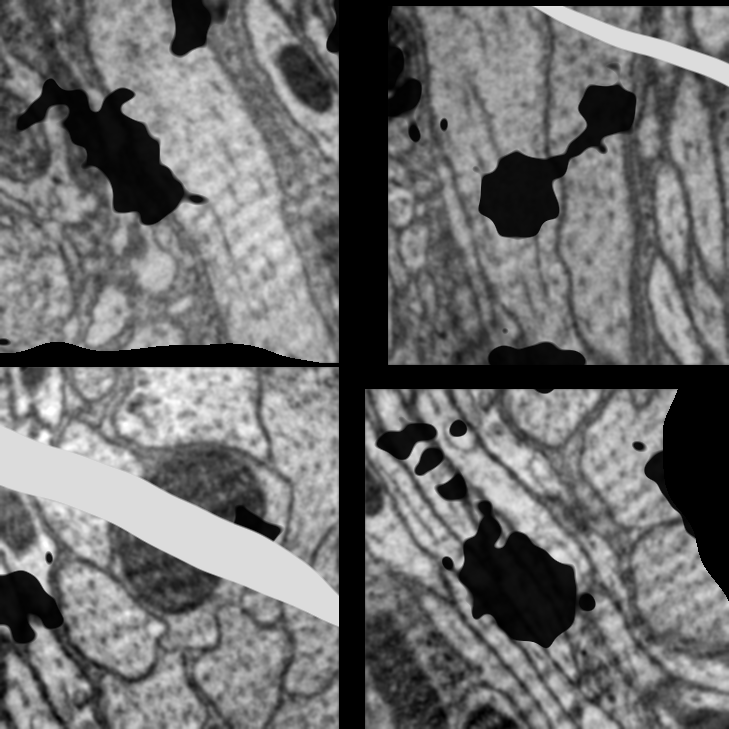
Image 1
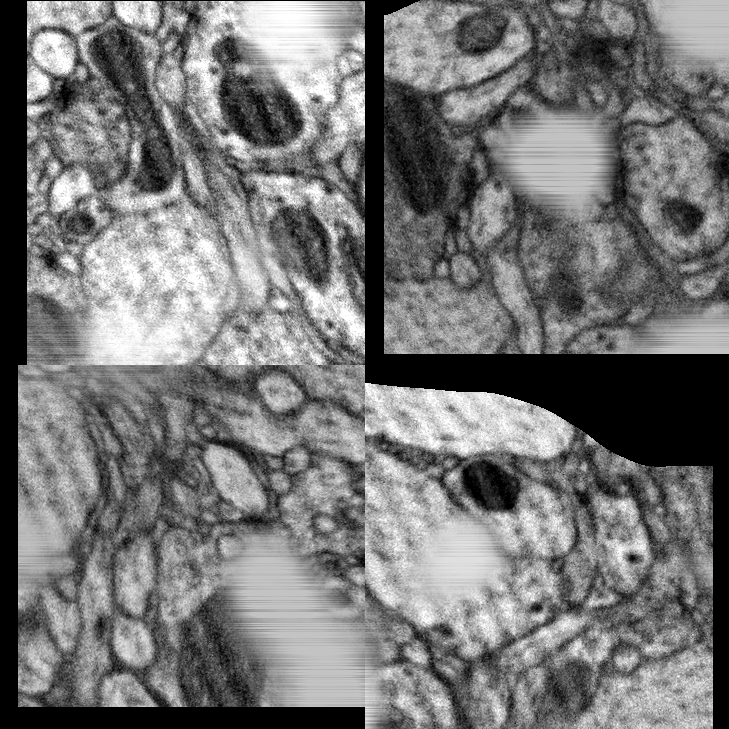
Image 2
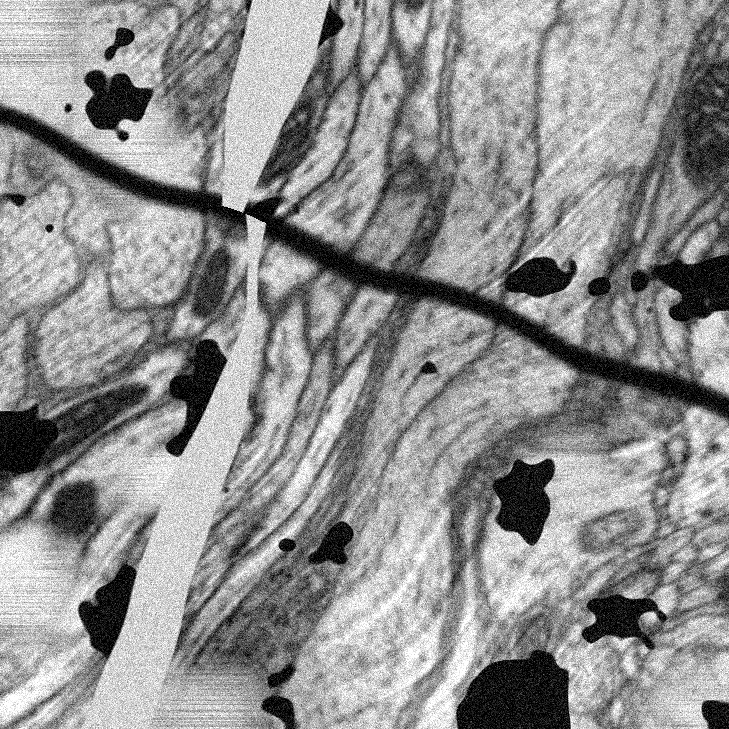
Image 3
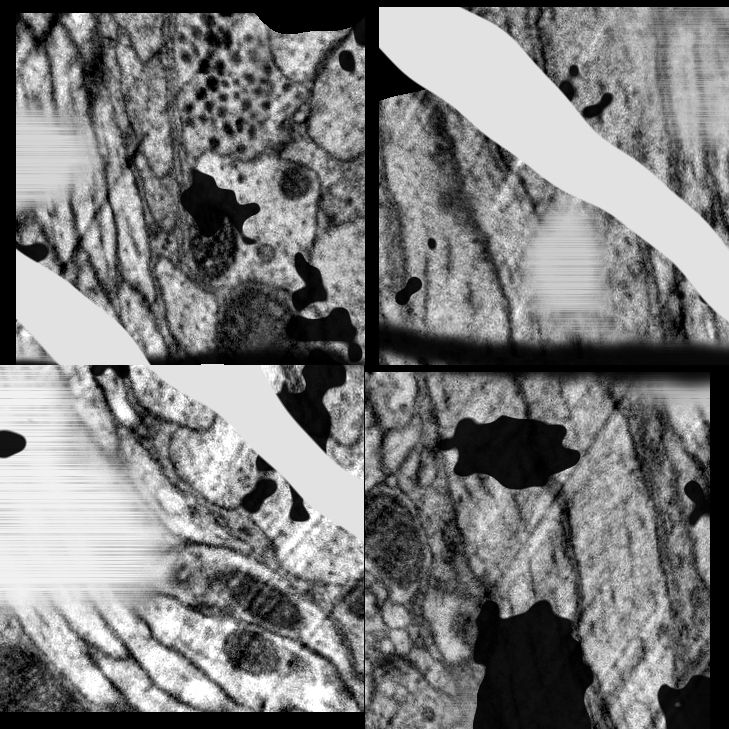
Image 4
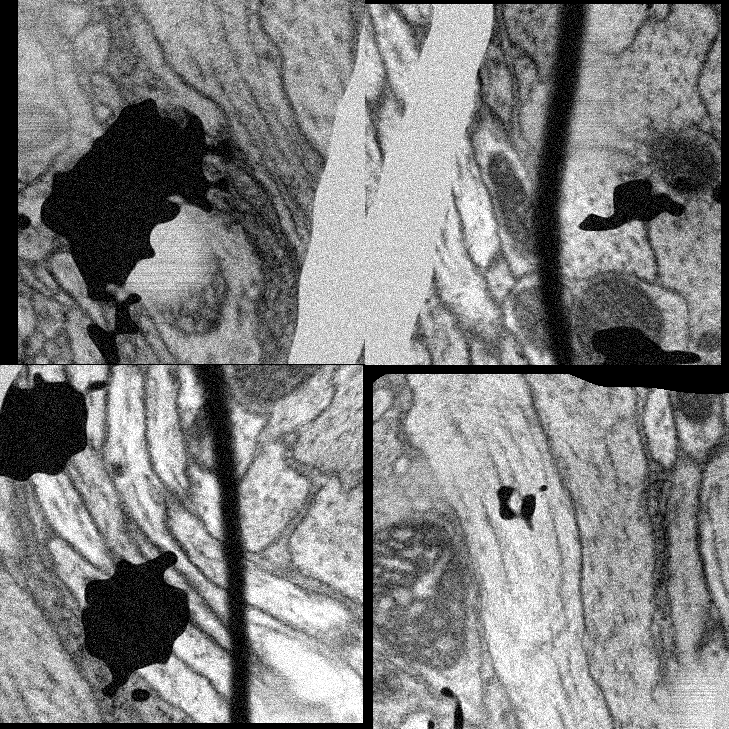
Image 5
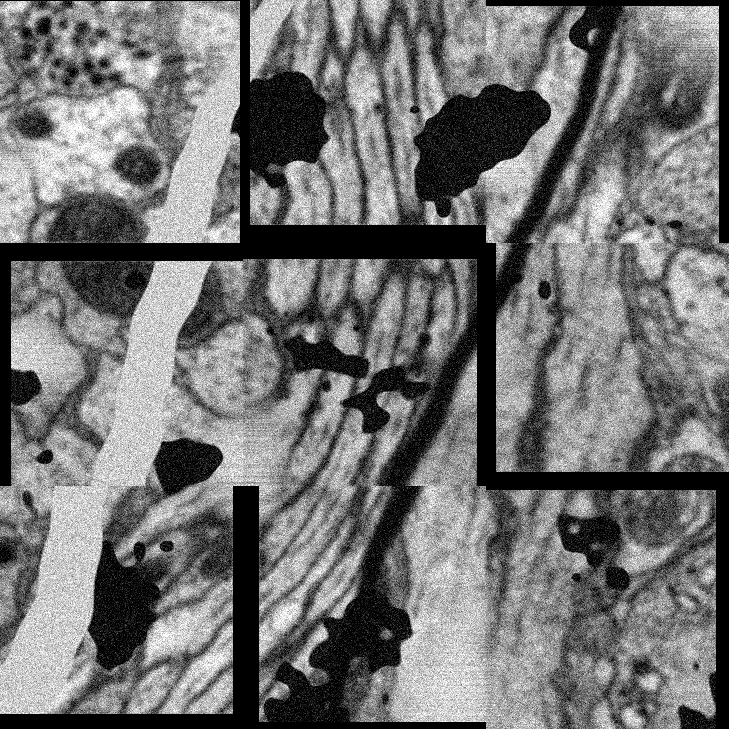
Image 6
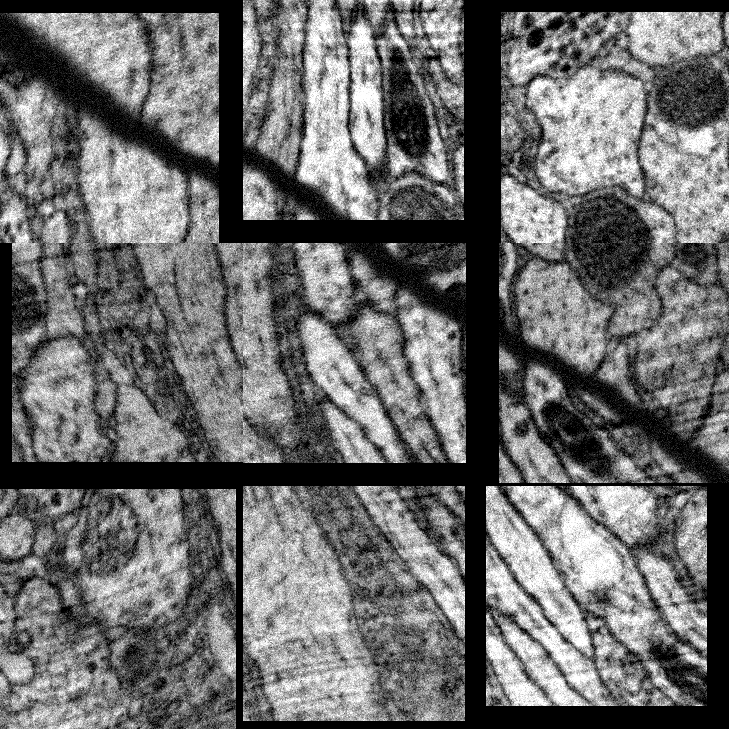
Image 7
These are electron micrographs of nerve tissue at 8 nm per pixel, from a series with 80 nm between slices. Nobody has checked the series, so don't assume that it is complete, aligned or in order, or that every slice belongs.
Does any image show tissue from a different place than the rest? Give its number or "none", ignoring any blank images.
2

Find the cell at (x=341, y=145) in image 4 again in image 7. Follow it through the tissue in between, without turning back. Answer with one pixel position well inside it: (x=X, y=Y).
(x=678, y=17)

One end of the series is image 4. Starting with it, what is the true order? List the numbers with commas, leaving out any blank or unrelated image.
4, 6, 1, 5, 7, 3

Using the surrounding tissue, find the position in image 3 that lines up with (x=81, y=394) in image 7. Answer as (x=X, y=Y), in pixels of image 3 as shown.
(x=710, y=454)

